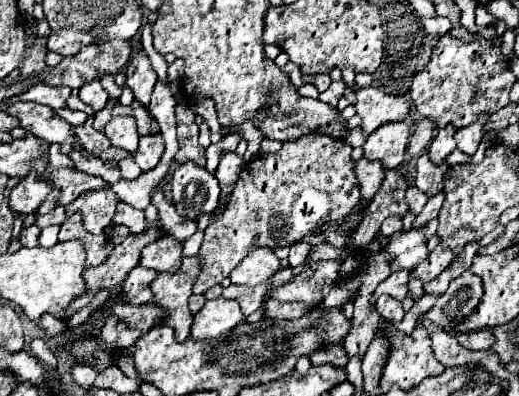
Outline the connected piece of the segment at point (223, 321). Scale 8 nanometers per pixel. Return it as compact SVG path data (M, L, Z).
M226 297L206 301L202 311L194 315L192 339L224 337L224 333L232 331L240 321L244 321L244 315L238 301Z

